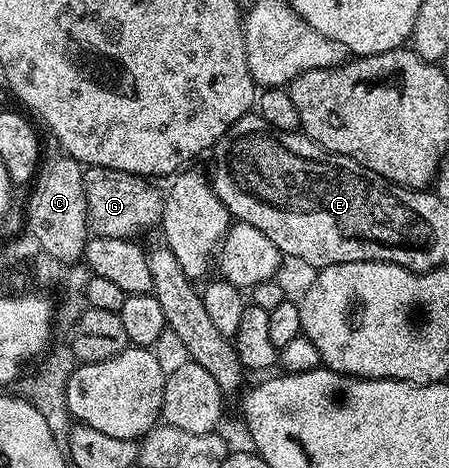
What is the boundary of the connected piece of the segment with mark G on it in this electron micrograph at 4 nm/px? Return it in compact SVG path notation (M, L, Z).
M100 165L85 168L82 173L84 198L88 208L89 226L102 237L128 237L144 233L159 226L164 210L165 194L155 189L151 180L135 177L117 169L104 169Z

